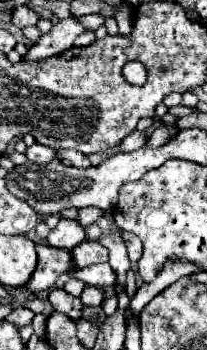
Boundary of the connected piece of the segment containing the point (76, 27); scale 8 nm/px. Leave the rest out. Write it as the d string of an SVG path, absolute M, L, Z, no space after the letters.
M68 17L64 21L58 21L50 29L50 33L40 37L38 45L34 45L24 59L36 61L36 59L44 59L44 57L50 57L50 55L58 55L60 51L70 49L74 39L80 33L86 33L86 31L88 31L88 27L84 27L76 17Z

